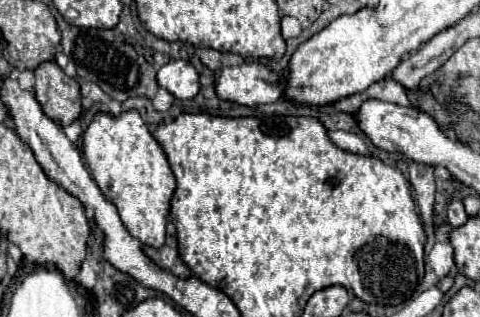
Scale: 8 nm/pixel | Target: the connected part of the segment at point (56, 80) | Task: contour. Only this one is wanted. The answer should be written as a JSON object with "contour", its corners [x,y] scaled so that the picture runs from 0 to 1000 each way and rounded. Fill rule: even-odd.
{"contour":[[[88,196],[75,221],[71,297],[92,360],[121,397],[146,397],[171,347],[167,271],[117,196]]]}

